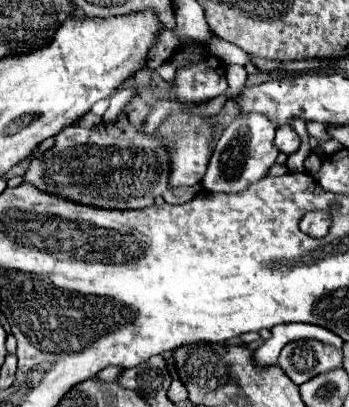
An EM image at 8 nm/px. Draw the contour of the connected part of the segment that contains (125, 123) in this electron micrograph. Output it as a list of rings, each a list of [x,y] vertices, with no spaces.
[[[145,87],[131,99],[113,123],[101,121],[93,127],[79,123],[67,125],[55,135],[55,145],[49,151],[31,159],[23,181],[43,193],[97,209],[151,207],[155,197],[169,189],[171,175],[169,145],[159,133],[145,131],[145,123],[155,101],[157,89]]]

